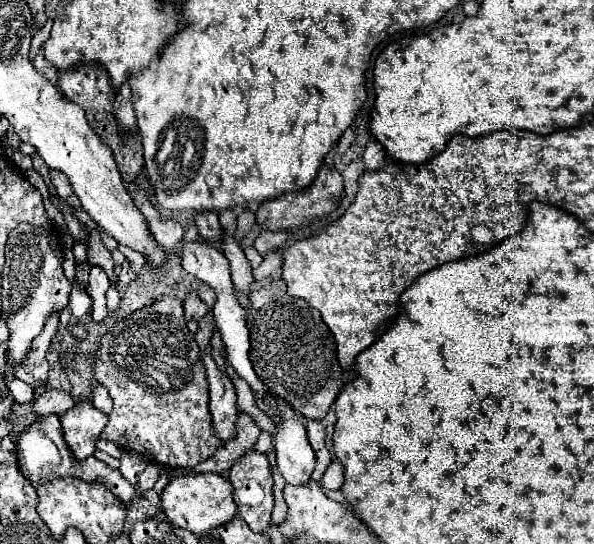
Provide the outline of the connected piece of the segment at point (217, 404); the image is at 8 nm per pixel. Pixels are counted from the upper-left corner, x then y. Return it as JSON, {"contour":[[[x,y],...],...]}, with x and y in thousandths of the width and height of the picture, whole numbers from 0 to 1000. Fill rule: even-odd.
{"contour":[[[352,638],[345,642],[342,656],[345,678],[348,678],[348,700],[352,700],[352,759],[355,759],[355,778],[362,800],[379,811],[392,803],[396,796],[396,774],[399,774],[399,726],[396,711],[386,697],[375,693],[375,686],[365,678],[362,664],[355,660]]]}

